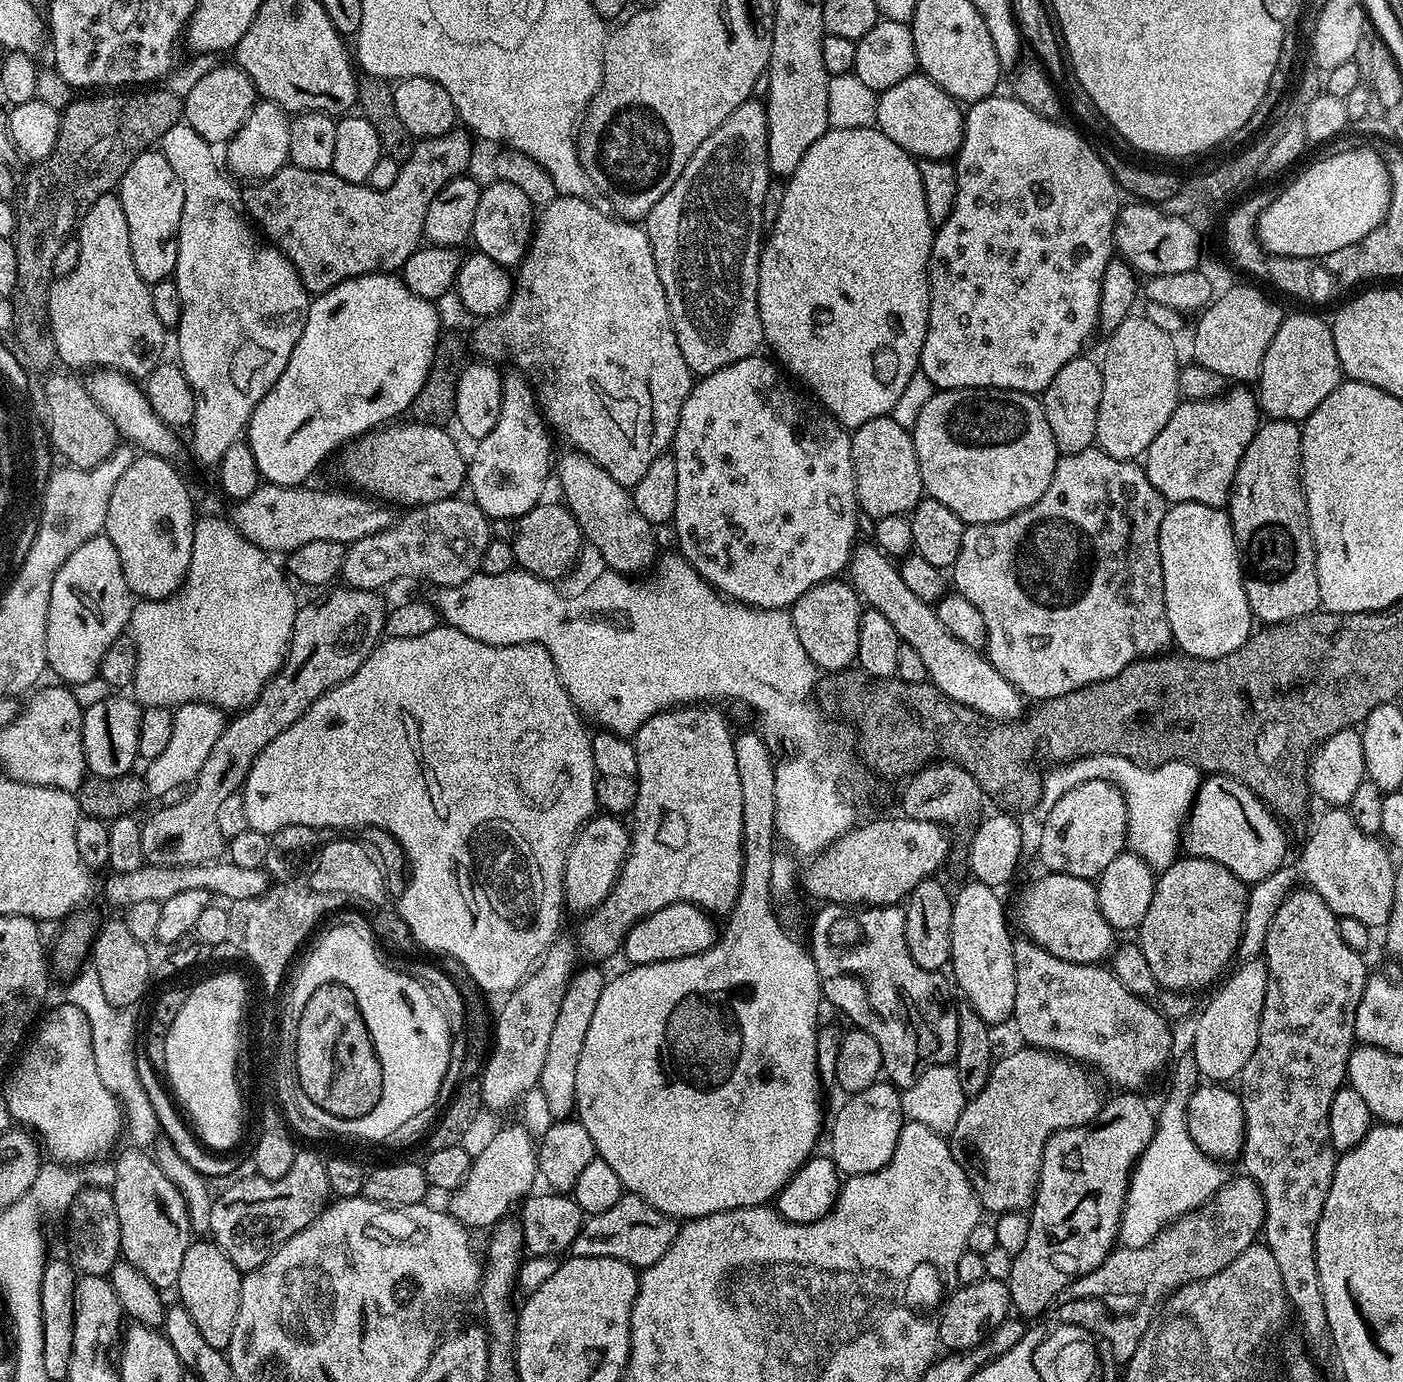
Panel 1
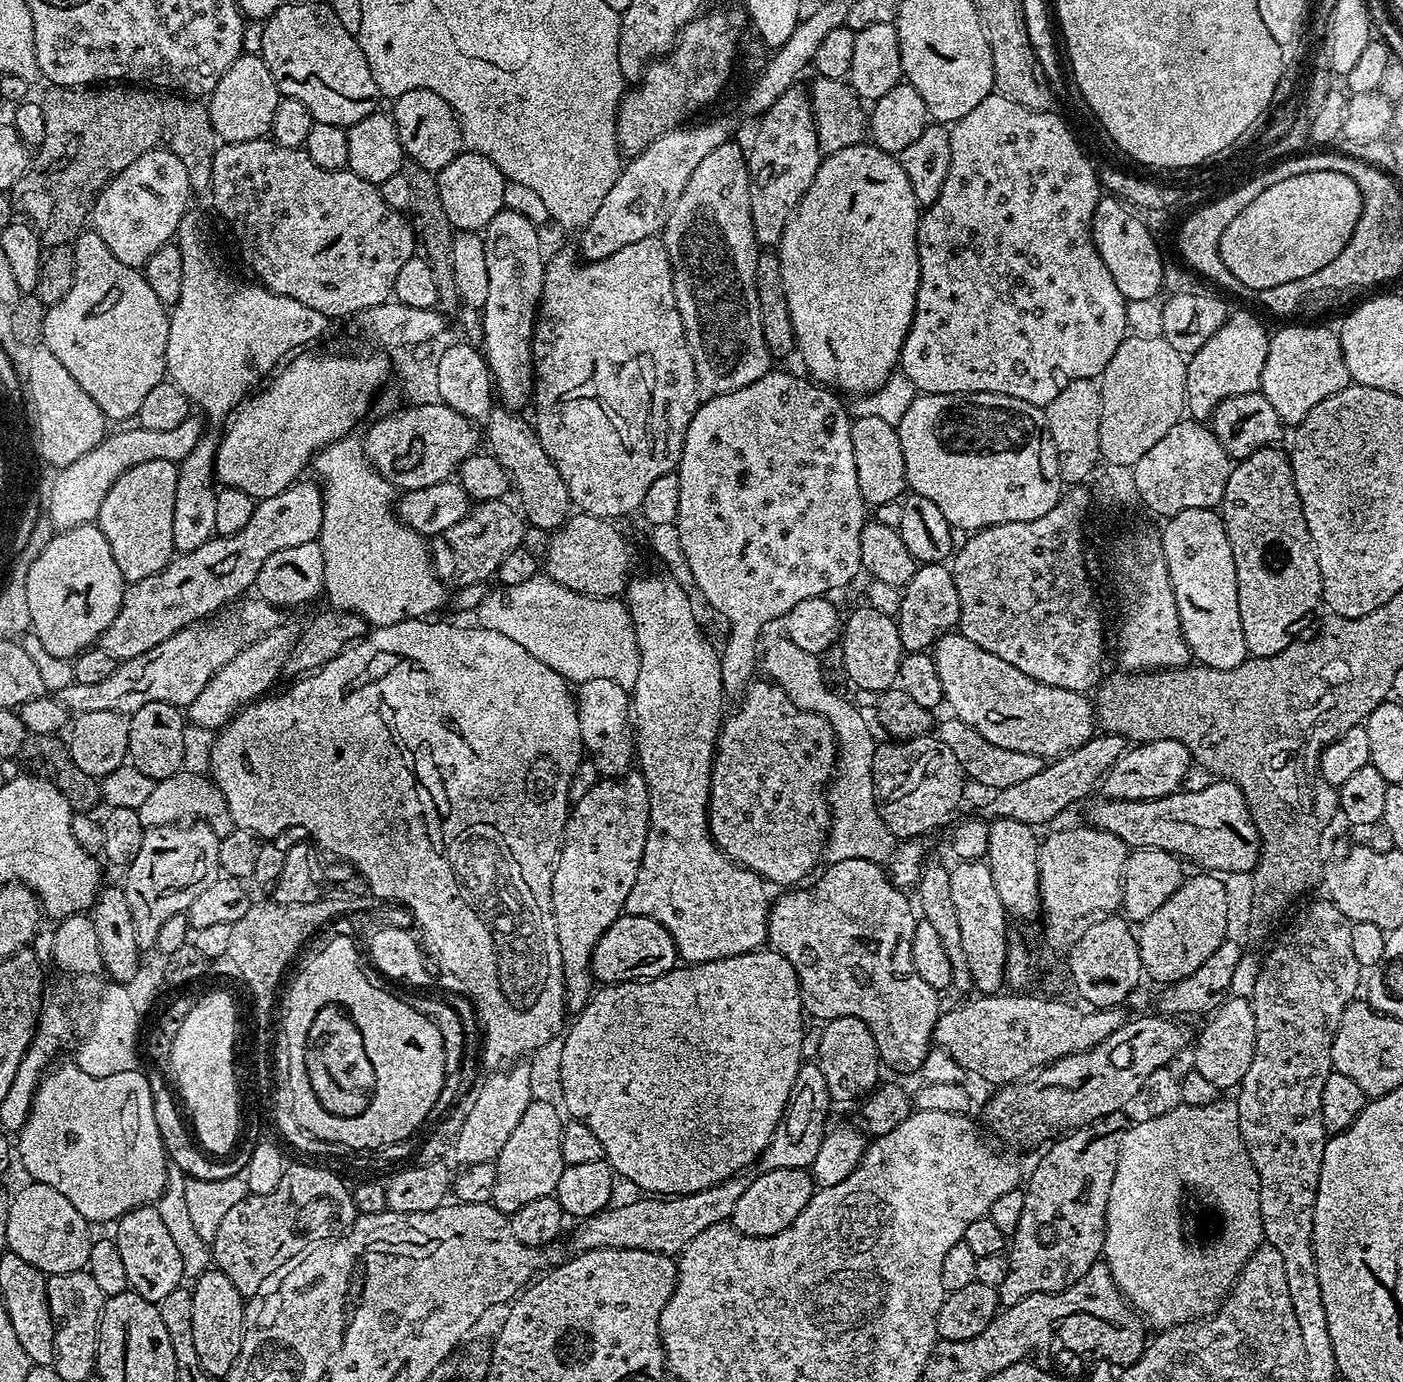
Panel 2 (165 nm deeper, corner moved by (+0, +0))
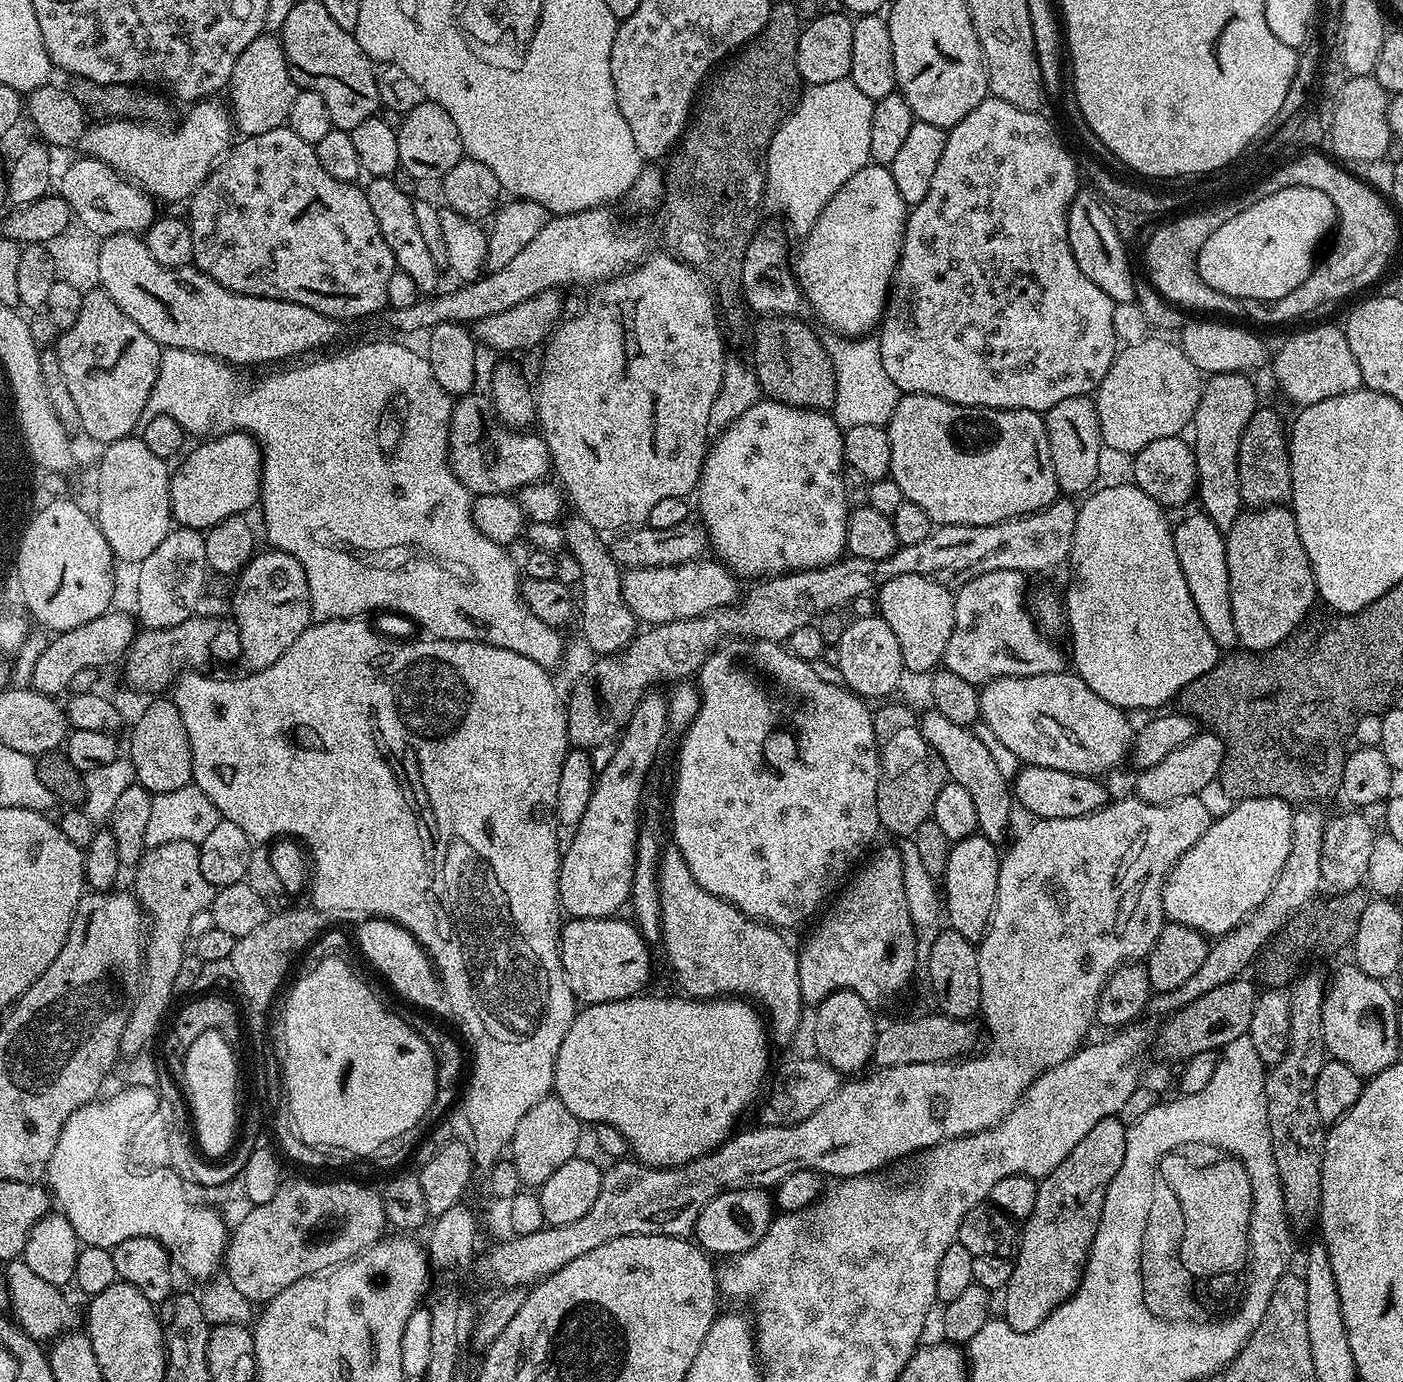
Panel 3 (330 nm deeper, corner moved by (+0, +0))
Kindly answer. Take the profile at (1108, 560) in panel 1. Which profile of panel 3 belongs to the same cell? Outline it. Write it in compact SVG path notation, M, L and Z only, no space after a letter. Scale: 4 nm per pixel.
M994 570L990 574L978 574L978 578L970 578L970 582L955 589L954 630L950 634L950 642L946 642L942 661L947 671L958 674L958 678L966 678L966 682L977 686L983 686L1003 676L1041 676L1065 671L1065 653L1063 656L1048 641L1051 639L1042 635L1031 611L1026 607L1024 580L1026 580L1025 573Z

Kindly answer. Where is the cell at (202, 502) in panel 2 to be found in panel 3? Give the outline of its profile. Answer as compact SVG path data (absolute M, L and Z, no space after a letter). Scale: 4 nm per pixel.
M173 527L171 532L162 538L162 543L158 545L158 550L150 554L150 558L139 561L136 572L136 612L139 623L145 629L168 628L178 626L179 623L186 622L187 619L197 615L200 606L200 597L205 595L204 583L210 577L210 569L206 562L206 542L204 532L198 528Z

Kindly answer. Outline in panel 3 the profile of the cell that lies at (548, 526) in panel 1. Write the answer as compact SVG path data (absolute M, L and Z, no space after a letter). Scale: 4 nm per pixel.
M708 559L688 560L684 564L675 564L674 566L627 569L622 576L622 598L626 598L626 606L630 606L637 621L648 626L678 622L686 618L698 618L705 616L708 612L719 612L732 607L741 595L740 588L736 585L738 583L737 577L719 559Z

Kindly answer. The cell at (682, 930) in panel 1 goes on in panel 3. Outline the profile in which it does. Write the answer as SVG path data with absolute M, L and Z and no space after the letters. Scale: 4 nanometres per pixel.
M569 919L560 929L560 961L566 982L581 1005L625 1000L643 993L652 976L649 945L631 919Z

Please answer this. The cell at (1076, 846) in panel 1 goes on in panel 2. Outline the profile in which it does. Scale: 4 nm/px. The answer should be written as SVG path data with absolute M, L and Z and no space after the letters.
M1155 740L1149 744L1136 744L1129 747L1114 762L1114 766L1105 776L1102 792L1109 800L1157 800L1181 791L1188 771L1194 768L1190 750L1182 742L1173 740Z

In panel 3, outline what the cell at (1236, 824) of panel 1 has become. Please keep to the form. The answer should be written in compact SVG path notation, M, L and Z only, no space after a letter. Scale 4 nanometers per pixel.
M1029 764L1021 767L1010 787L1017 805L1020 804L1032 818L1082 818L1086 814L1105 808L1110 803L1108 788L1103 779L1082 774L1070 774L1066 770L1050 770L1046 766Z

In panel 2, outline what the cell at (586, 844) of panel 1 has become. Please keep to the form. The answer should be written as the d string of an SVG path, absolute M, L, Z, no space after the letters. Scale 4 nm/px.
M631 770L616 779L597 779L593 788L571 805L560 857L552 879L552 909L562 950L564 1003L567 1011L579 1014L594 991L592 955L598 938L624 912L626 897L638 878L638 866L646 846L650 798L639 771Z

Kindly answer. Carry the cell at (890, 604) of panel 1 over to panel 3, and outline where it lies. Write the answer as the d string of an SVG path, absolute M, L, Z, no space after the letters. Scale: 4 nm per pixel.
M1065 670L1041 676L1003 676L983 685L980 694L980 720L994 732L995 738L1025 765L1066 770L1070 774L1103 777L1103 772L1127 761L1134 739L1134 728L1128 725L1123 711L1098 698L1082 678Z

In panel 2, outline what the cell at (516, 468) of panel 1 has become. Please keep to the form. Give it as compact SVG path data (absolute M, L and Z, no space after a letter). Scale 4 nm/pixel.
M507 210L494 214L494 218L490 218L488 227L483 229L482 235L484 238L484 249L486 250L486 271L490 274L490 290L486 297L482 309L482 315L480 318L480 326L482 329L482 337L484 336L484 344L482 343L482 351L484 354L484 360L488 363L488 371L492 373L492 382L500 395L502 393L501 400L507 407L514 410L524 410L524 407L529 407L530 401L534 396L534 365L532 363L532 334L536 331L536 313L538 311L538 305L540 303L540 295L544 289L544 266L546 263L546 256L540 253L540 232L541 229L537 225L530 222L528 216L523 216L517 212L509 212Z

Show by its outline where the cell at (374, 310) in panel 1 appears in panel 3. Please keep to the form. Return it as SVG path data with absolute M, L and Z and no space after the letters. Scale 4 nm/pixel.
M228 432L197 444L200 445L192 453L189 451L177 468L175 465L170 476L173 521L181 528L207 530L226 518L247 513L247 508L255 509L260 499L262 461L260 445L254 437L247 432Z

